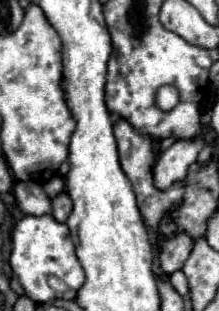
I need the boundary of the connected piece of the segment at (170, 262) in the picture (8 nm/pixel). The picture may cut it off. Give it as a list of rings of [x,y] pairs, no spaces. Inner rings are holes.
[[[178,234],[174,238],[170,238],[162,252],[160,252],[160,268],[164,274],[172,274],[176,270],[180,270],[186,262],[186,258],[190,256],[194,244],[192,244],[192,238],[188,234]]]

